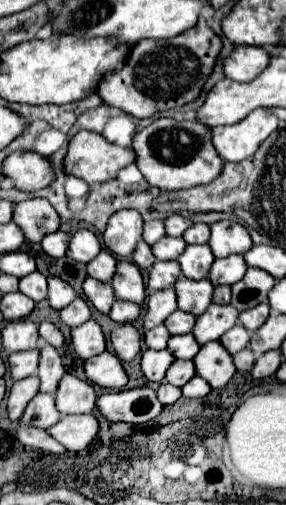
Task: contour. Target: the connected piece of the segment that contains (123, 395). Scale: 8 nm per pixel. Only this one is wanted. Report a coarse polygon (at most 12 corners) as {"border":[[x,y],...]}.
{"border":[[151,387],[97,397],[111,423],[147,423],[163,405]]}

